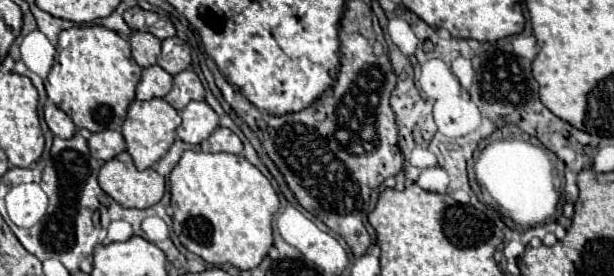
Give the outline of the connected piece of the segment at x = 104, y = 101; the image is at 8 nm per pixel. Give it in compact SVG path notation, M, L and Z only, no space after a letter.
M77 26L77 28L63 30L59 34L57 58L45 80L45 90L49 100L57 104L65 114L69 114L77 128L87 128L89 132L121 130L127 116L127 108L135 98L135 86L139 78L141 78L141 68L133 60L127 40L119 38L119 34L103 26Z

